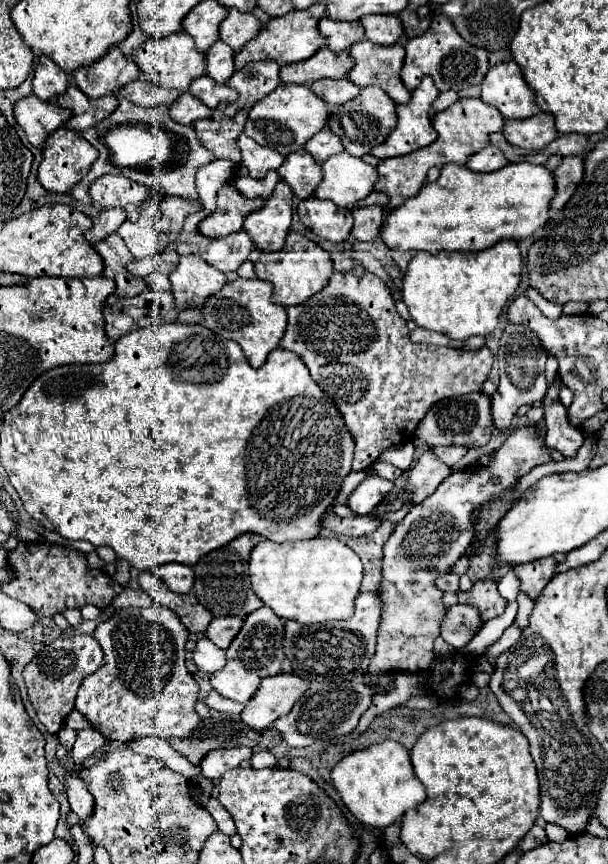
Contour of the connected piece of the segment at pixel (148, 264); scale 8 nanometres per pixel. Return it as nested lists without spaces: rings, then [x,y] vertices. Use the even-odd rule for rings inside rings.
[[[169,243],[161,253],[155,253],[151,257],[141,259],[141,261],[133,261],[131,265],[127,265],[127,271],[137,277],[145,277],[153,271],[171,273],[177,267],[177,261],[179,261],[179,255],[175,251],[175,243]]]

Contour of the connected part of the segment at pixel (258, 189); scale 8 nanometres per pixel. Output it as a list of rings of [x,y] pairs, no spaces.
[[[239,163],[239,173],[233,179],[233,187],[239,189],[239,193],[243,193],[245,197],[263,197],[263,199],[267,199],[271,195],[273,187],[277,185],[277,181],[279,181],[277,171],[267,173],[267,177],[263,177],[263,179],[253,179],[251,175],[245,173],[243,165]]]

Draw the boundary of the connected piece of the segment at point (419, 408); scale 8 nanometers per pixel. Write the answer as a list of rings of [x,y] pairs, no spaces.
[[[333,273],[329,285],[301,305],[287,309],[287,329],[279,347],[297,353],[307,365],[313,381],[331,397],[355,441],[351,471],[361,471],[371,465],[377,455],[389,445],[413,439],[413,431],[429,407],[445,397],[481,391],[487,379],[493,355],[487,347],[463,351],[453,347],[437,347],[413,343],[405,327],[405,319],[395,311],[395,303],[387,285],[373,273],[355,277],[353,273]]]

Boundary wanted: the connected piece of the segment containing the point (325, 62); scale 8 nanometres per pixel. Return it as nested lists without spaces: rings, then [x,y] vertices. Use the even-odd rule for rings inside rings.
[[[321,47],[313,57],[281,67],[279,77],[283,83],[313,83],[317,79],[343,79],[353,67],[353,59],[347,51],[333,53]]]

